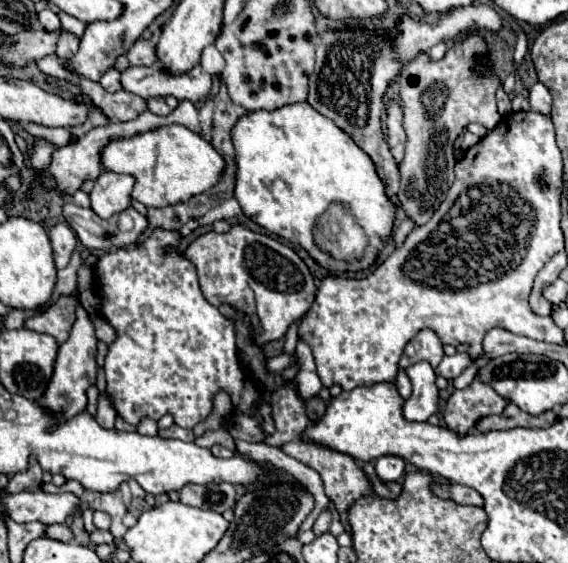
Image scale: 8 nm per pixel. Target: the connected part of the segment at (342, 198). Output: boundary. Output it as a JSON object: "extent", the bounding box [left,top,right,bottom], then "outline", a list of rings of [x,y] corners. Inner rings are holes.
{"extent":[233,102,395,272],"outline":[[[307,102],[289,104],[275,112],[257,110],[241,118],[233,128],[233,146],[237,160],[235,198],[253,222],[271,234],[301,244],[309,256],[329,272],[363,270],[375,262],[391,238],[395,204],[385,194],[385,184],[377,176],[369,154],[335,126],[333,120],[319,114]],[[333,202],[349,206],[369,238],[367,254],[359,262],[337,262],[313,242],[315,218]]]}

